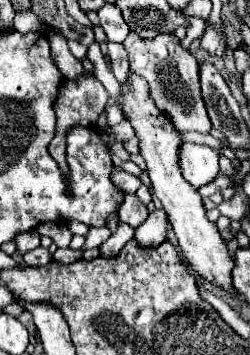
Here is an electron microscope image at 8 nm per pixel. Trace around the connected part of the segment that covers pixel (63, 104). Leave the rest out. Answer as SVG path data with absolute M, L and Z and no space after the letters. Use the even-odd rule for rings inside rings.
M93 76L65 80L65 86L61 86L61 94L55 102L59 122L57 138L65 138L65 130L69 130L69 126L93 126L99 114L105 110L108 100L107 90Z

